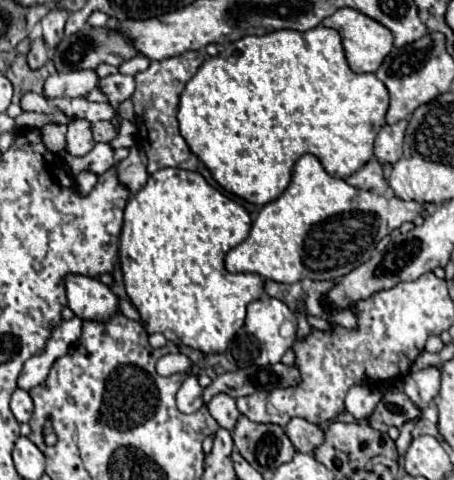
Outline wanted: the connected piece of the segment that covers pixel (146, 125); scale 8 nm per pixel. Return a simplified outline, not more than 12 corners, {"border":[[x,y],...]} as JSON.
{"border":[[204,55],[136,73],[138,145],[148,173],[198,167],[178,131],[180,93]]}

